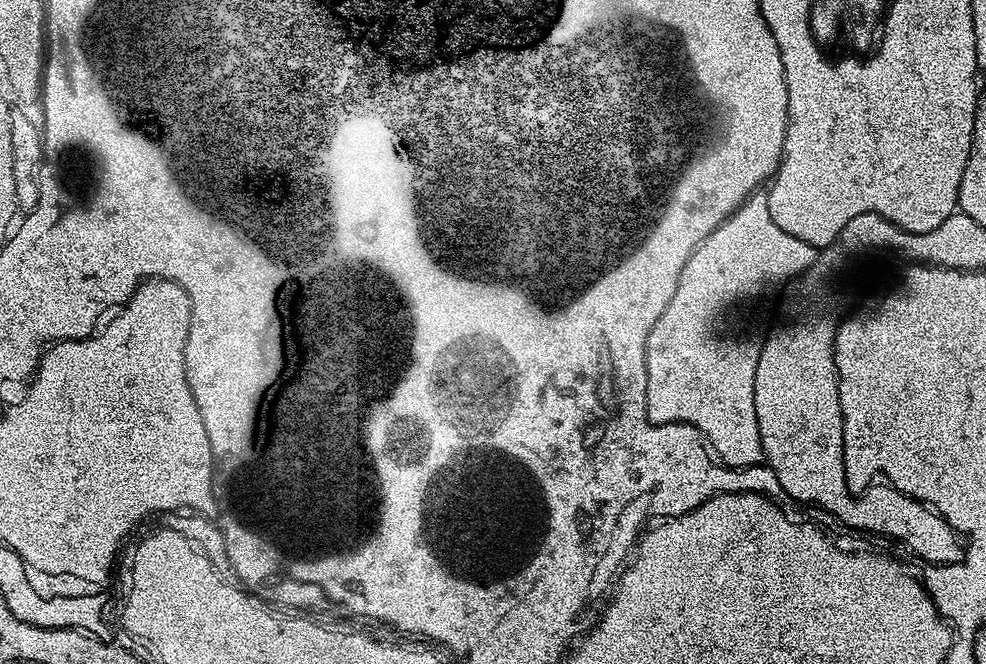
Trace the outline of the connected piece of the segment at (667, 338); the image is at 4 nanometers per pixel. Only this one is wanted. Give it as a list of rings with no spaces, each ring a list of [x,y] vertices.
[[[764,190],[753,191],[747,198],[741,199],[736,211],[701,239],[700,245],[692,251],[690,258],[684,262],[682,274],[676,277],[674,298],[670,298],[668,305],[660,309],[658,322],[654,322],[646,332],[644,341],[644,404],[648,408],[648,418],[653,425],[689,424],[694,426],[704,437],[709,449],[714,453],[715,459],[719,460],[725,468],[737,470],[737,468],[752,468],[755,464],[763,465],[765,463],[762,438],[758,434],[758,414],[754,410],[754,373],[758,371],[758,358],[762,343],[762,328],[761,332],[759,328],[760,315],[764,312],[764,299],[774,295],[784,283],[787,285],[803,276],[808,271],[809,266],[816,261],[817,255],[817,248],[802,242],[802,238],[794,238],[794,234],[786,234],[786,230],[781,230],[774,222],[774,218],[770,218],[768,194]]]

